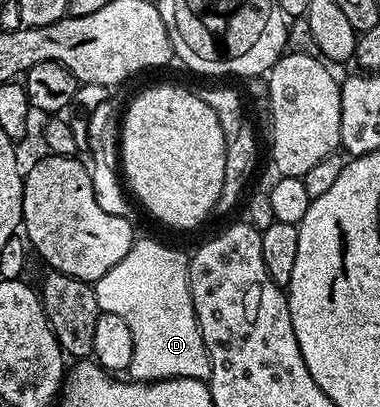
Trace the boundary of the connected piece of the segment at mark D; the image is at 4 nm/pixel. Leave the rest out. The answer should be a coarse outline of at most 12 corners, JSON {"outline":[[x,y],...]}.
{"outline":[[140,237],[93,285],[136,382],[211,377],[185,253]]}

